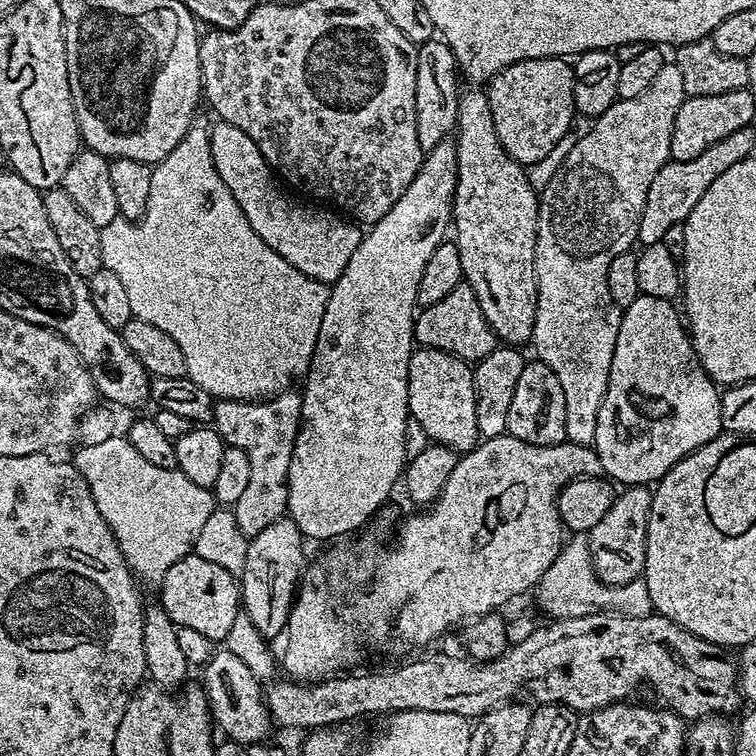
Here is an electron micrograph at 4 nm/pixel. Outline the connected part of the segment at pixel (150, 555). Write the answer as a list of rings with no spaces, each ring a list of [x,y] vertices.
[[[123,435],[106,438],[106,442],[85,444],[75,449],[74,463],[82,478],[88,482],[88,489],[104,514],[104,520],[116,536],[128,561],[129,567],[153,582],[159,581],[174,562],[193,551],[194,523],[192,524],[192,495],[194,489],[190,478],[179,470],[162,470],[151,462],[146,462],[142,454]]]

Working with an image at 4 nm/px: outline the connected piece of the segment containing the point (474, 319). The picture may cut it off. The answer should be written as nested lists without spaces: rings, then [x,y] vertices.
[[[463,282],[450,290],[446,298],[434,302],[434,306],[419,309],[414,320],[414,340],[421,348],[442,350],[469,362],[479,362],[498,346],[496,336],[482,314],[482,306],[478,306],[478,298],[474,298],[474,290]]]

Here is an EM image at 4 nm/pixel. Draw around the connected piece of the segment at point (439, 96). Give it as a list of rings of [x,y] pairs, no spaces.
[[[433,38],[416,49],[416,93],[414,106],[416,107],[416,129],[421,149],[427,150],[445,143],[444,136],[453,131],[458,124],[460,111],[461,89],[456,89],[458,69],[456,59],[443,39]]]

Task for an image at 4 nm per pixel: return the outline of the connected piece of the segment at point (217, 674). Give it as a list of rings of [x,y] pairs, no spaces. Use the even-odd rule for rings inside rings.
[[[227,650],[213,651],[208,663],[203,665],[203,687],[206,689],[208,707],[215,723],[225,733],[227,739],[245,746],[258,744],[269,739],[274,729],[274,721],[268,712],[268,703],[264,700],[262,681],[250,672],[249,667],[237,655]]]

